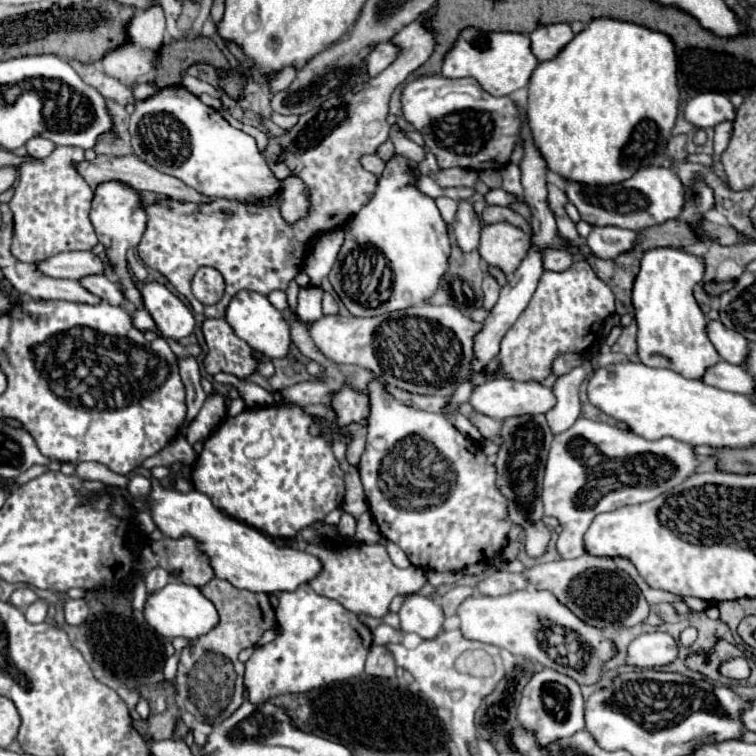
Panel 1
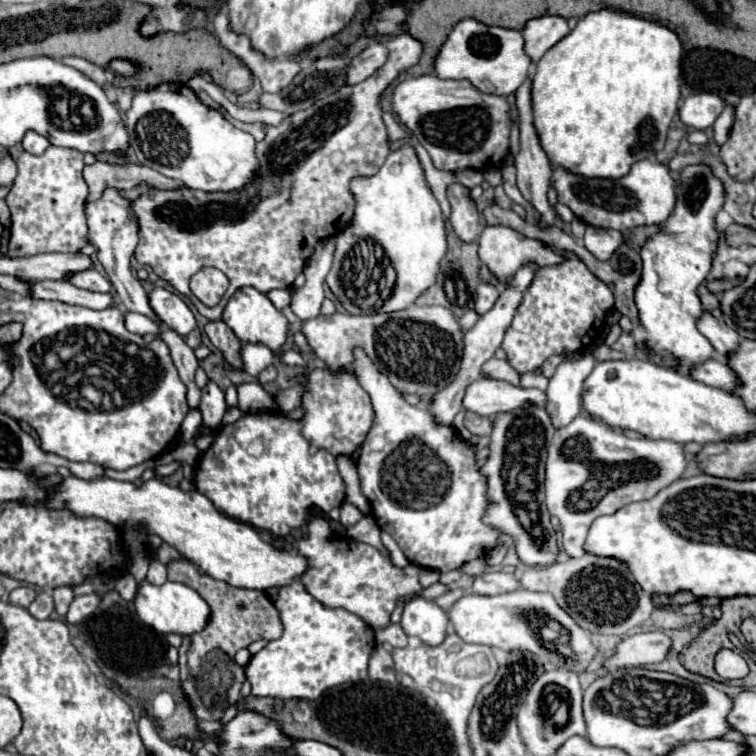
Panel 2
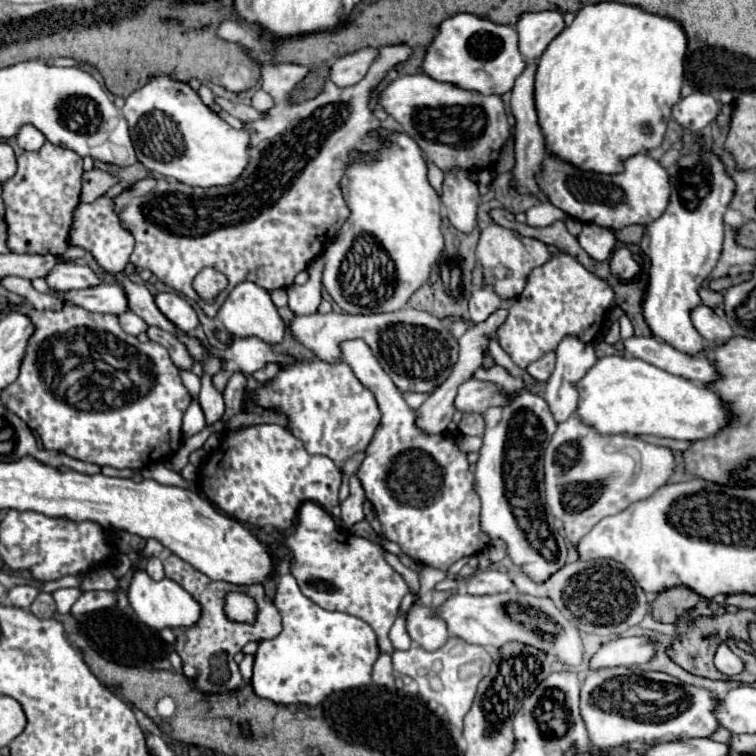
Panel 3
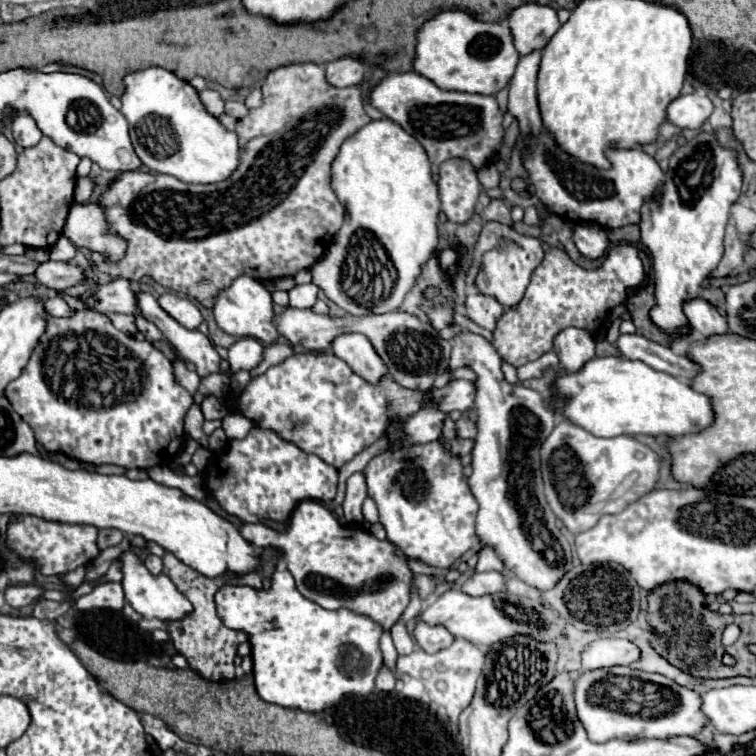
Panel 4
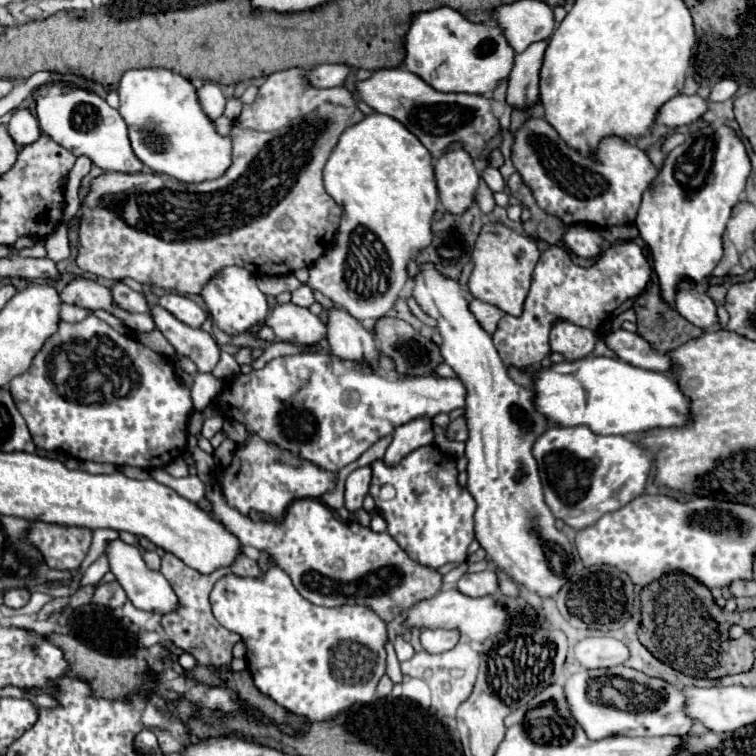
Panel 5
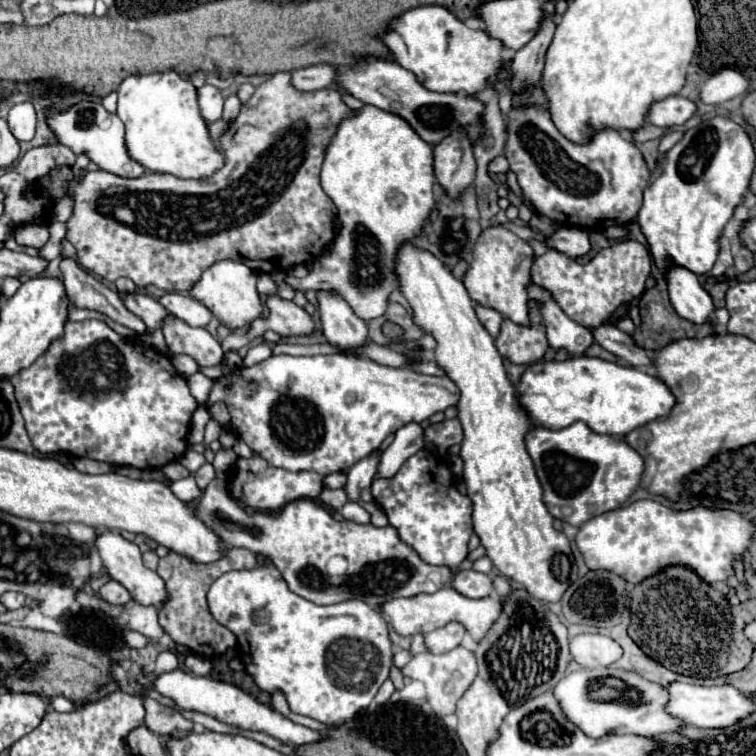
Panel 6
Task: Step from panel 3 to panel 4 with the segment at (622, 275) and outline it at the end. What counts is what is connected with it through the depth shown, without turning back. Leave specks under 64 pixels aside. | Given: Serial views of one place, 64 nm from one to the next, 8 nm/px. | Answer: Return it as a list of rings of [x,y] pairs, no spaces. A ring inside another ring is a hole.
[[[632,244],[610,248],[604,264],[596,270],[584,270],[574,264],[564,250],[550,248],[534,270],[522,302],[516,308],[506,310],[496,324],[496,334],[500,334],[500,356],[512,358],[512,366],[518,368],[550,352],[554,336],[568,326],[596,332],[606,314],[614,306],[622,304],[628,294],[640,288],[644,278],[646,272],[638,256],[638,248]]]

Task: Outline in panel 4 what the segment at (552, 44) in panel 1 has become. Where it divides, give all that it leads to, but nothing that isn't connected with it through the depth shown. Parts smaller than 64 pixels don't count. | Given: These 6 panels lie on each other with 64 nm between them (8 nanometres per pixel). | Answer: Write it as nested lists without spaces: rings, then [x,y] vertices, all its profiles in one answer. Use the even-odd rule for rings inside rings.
[[[534,2],[514,8],[508,14],[506,22],[510,26],[514,48],[518,50],[518,54],[530,54],[532,50],[544,48],[560,28],[556,10]]]

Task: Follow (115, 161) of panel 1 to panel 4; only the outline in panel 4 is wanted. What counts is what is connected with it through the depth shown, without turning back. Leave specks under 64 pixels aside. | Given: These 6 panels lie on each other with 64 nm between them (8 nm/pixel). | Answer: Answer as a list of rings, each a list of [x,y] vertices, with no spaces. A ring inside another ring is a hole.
[[[80,178],[80,192],[74,192],[76,202],[88,200],[90,194],[92,194],[92,180],[90,178]]]

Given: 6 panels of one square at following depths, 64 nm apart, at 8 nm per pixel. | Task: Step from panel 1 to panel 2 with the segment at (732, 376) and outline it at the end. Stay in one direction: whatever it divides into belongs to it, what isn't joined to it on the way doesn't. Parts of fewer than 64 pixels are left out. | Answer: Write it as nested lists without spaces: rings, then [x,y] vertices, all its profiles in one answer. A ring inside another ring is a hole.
[[[712,358],[704,364],[696,364],[696,368],[692,368],[690,372],[690,378],[722,390],[732,390],[738,382],[736,372],[730,370],[730,366],[722,358]]]

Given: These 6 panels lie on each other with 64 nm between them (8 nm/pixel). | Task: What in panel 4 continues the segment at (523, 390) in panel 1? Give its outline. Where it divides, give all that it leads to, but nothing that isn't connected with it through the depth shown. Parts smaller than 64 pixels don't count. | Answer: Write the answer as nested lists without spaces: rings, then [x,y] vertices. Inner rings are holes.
[[[292,354],[284,362],[268,368],[264,374],[250,378],[250,382],[244,386],[244,390],[236,396],[234,412],[252,420],[256,428],[272,430],[282,440],[288,440],[290,444],[296,444],[300,450],[318,456],[326,464],[340,468],[342,464],[350,462],[356,454],[360,454],[364,448],[374,444],[392,424],[392,418],[410,418],[414,412],[418,412],[426,402],[432,402],[442,412],[452,410],[470,410],[474,400],[474,384],[470,380],[448,380],[442,388],[428,388],[424,392],[416,392],[412,388],[400,388],[392,376],[384,374],[376,384],[366,382],[362,376],[358,376],[344,360],[336,358],[334,354]]]

